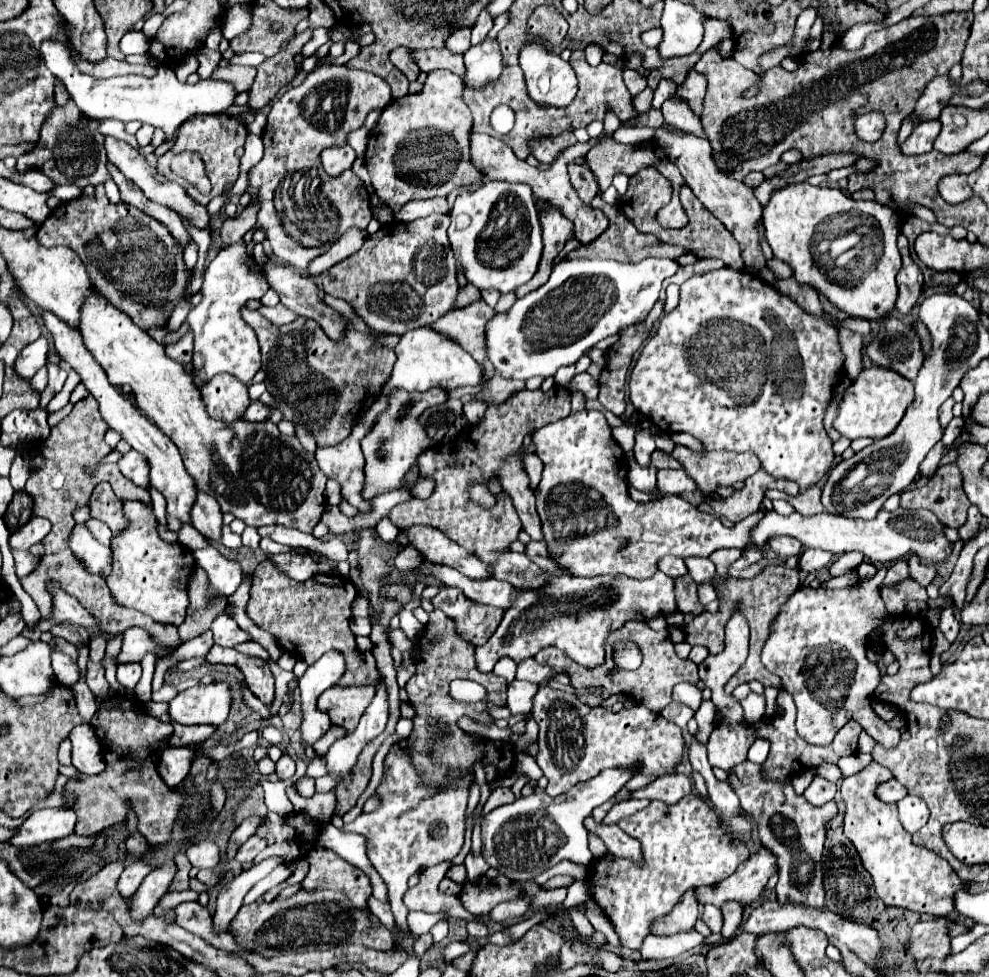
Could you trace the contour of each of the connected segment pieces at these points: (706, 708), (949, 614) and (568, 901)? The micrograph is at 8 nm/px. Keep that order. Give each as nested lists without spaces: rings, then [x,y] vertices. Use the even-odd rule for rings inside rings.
[[[703,701],[701,707],[697,709],[695,713],[695,719],[699,723],[699,733],[695,735],[701,743],[707,743],[711,731],[715,729],[717,725],[717,707],[711,703],[711,701]]]
[[[945,607],[941,613],[941,623],[939,629],[943,631],[943,635],[949,639],[949,643],[953,643],[957,639],[959,633],[959,621],[955,619],[955,613],[951,607]]]
[[[576,880],[568,887],[567,897],[563,902],[563,908],[569,909],[575,905],[585,903],[591,898],[586,881]]]

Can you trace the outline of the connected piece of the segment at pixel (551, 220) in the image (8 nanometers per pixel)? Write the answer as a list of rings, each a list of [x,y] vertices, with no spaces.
[[[547,205],[547,209],[539,211],[541,213],[541,225],[543,225],[543,257],[539,263],[537,273],[533,275],[533,279],[521,287],[515,289],[515,297],[521,299],[527,293],[535,291],[537,287],[545,285],[549,279],[549,273],[553,269],[553,261],[559,255],[559,251],[563,249],[565,241],[573,235],[573,223],[569,219],[565,219],[557,209],[553,209],[551,205]]]

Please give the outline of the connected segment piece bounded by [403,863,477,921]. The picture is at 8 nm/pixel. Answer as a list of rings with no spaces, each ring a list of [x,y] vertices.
[[[441,863],[441,865],[435,865],[435,867],[429,867],[419,883],[415,887],[411,887],[407,893],[405,893],[405,905],[409,909],[415,909],[415,911],[425,911],[425,913],[439,913],[441,909],[447,911],[449,915],[453,917],[459,917],[459,919],[467,919],[471,921],[477,917],[471,915],[455,895],[445,895],[439,891],[439,881],[445,877],[447,869],[451,867],[451,863]]]

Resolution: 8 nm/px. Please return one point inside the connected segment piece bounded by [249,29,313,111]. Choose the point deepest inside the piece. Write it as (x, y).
(276, 72)

